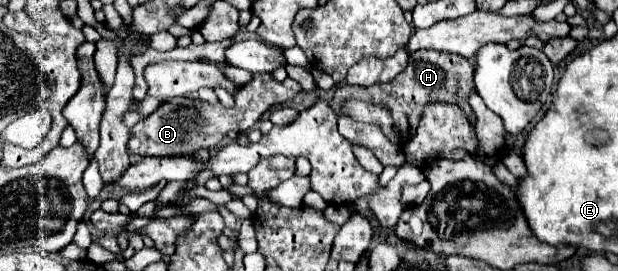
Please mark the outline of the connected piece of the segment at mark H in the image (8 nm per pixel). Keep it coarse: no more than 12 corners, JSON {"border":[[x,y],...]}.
{"border":[[421,49],[389,83],[337,87],[349,99],[385,105],[405,145],[427,105],[459,105],[475,125],[465,57]]}

